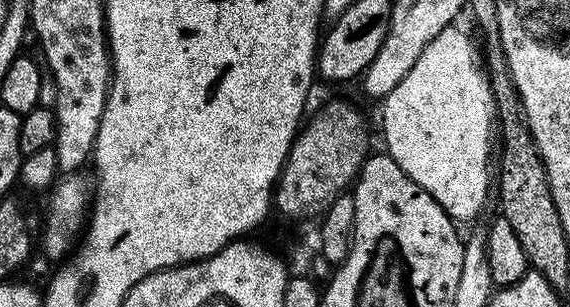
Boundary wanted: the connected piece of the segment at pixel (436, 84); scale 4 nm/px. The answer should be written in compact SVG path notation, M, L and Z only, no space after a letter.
M458 27L439 31L423 55L415 59L415 67L403 75L399 87L383 98L385 110L381 117L385 120L385 145L390 157L403 167L403 171L423 191L427 191L458 222L473 217L491 197L491 161L489 165L489 144L495 141L495 106L493 92L489 90L486 70L477 66L479 51L469 42L469 37Z

